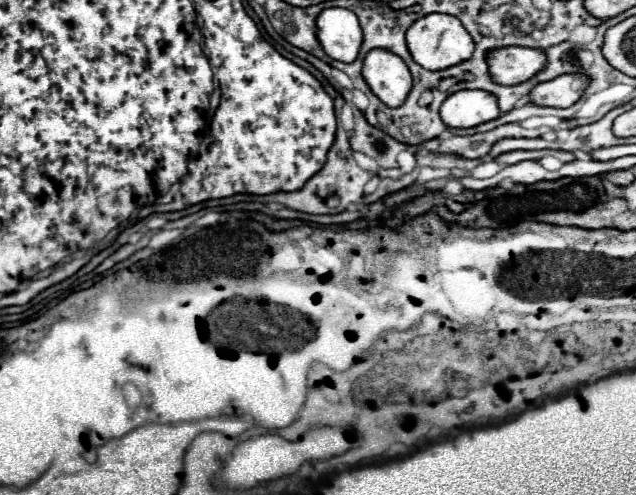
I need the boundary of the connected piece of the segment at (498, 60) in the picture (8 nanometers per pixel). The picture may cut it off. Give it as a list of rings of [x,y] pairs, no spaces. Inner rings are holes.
[[[510,46],[494,50],[490,56],[490,74],[498,84],[520,84],[536,76],[546,64],[546,52],[538,48]]]

